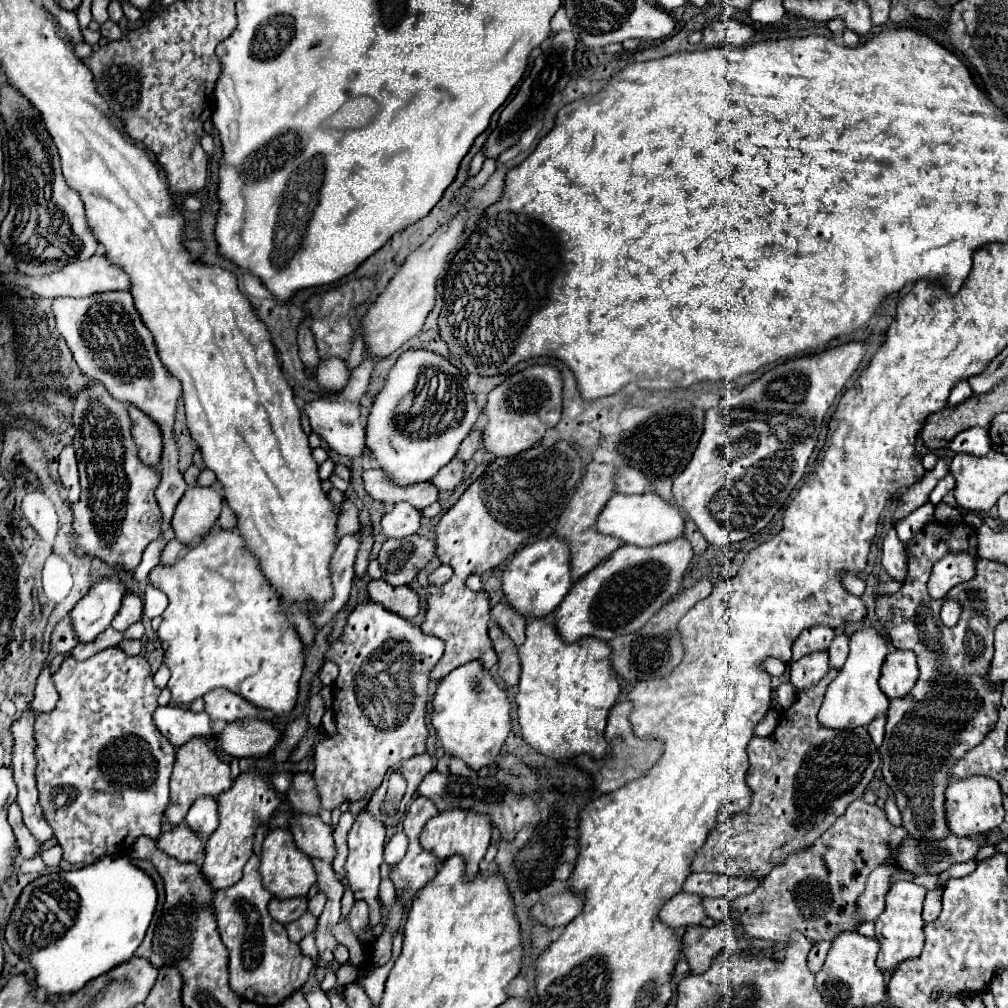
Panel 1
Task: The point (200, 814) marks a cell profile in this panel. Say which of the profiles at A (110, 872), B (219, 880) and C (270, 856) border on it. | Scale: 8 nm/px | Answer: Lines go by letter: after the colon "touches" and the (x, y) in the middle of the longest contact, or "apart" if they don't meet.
A: apart
B: touches (218, 819)
C: apart

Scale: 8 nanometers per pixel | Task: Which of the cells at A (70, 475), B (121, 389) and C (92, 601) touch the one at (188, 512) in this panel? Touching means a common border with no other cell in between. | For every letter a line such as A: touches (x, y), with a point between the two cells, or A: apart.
A: apart
B: touches (177, 504)
C: apart

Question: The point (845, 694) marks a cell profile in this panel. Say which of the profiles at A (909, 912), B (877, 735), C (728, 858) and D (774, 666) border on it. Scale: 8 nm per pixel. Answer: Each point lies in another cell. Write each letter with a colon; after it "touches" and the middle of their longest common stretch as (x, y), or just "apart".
A: apart
B: touches (874, 719)
C: touches (820, 707)
D: apart

